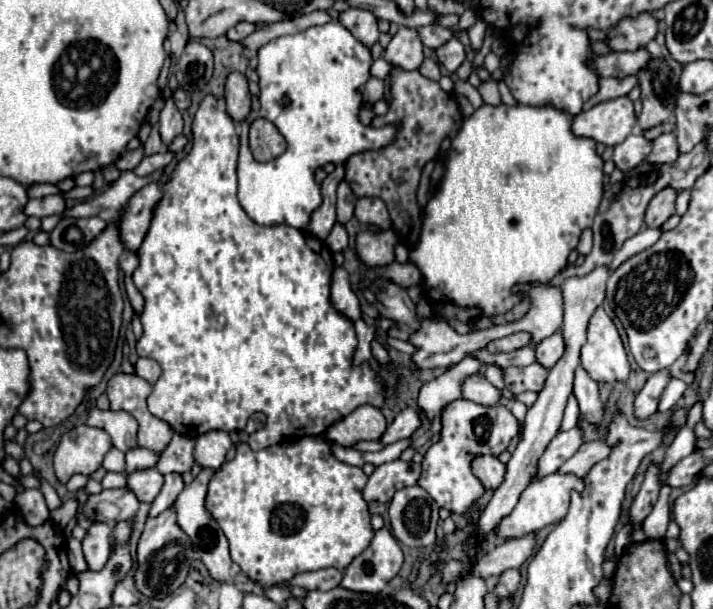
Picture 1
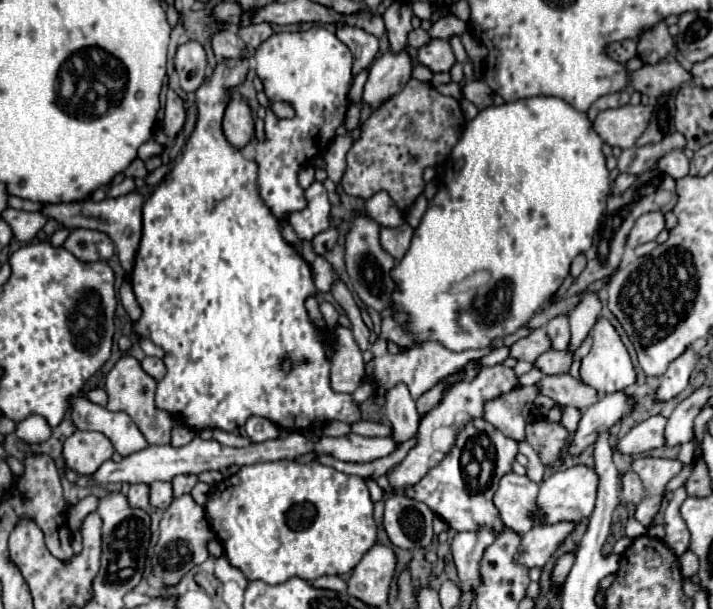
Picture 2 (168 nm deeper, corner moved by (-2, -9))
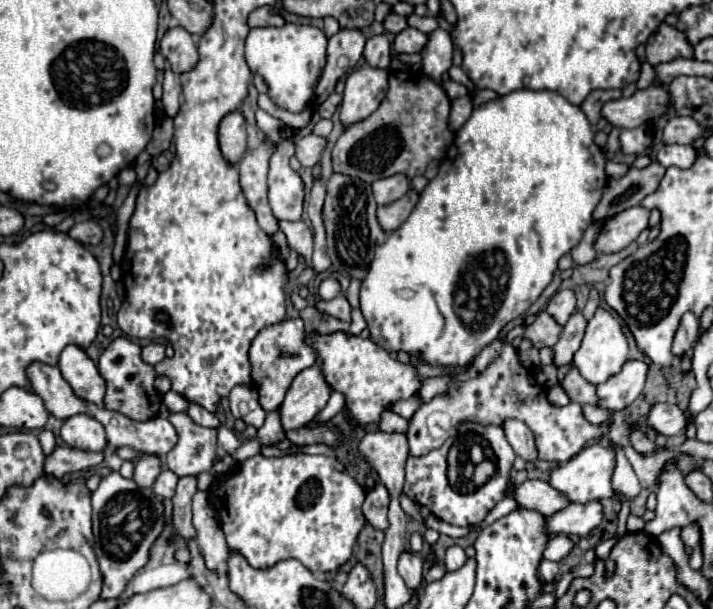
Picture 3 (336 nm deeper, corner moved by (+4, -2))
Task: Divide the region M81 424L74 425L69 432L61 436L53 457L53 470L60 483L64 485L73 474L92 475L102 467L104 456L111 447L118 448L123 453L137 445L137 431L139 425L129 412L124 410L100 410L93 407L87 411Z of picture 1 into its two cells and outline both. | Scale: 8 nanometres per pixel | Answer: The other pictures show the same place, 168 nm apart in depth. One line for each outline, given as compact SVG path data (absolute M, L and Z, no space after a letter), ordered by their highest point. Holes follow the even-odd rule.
M95 406L87 411L83 421L88 426L105 430L110 435L113 448L118 448L123 453L137 445L139 425L129 412L100 410Z
M85 422L74 426L61 436L53 457L53 470L55 470L57 478L60 479L60 483L64 485L73 474L89 476L96 472L98 468L102 467L103 458L108 450L113 447L110 435L105 430L88 426Z

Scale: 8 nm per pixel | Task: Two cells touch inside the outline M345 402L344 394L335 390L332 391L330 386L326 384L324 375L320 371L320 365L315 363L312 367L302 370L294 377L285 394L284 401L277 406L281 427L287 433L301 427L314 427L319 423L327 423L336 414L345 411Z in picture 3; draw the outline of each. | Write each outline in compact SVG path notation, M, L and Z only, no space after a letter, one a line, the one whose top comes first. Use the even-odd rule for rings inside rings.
M317 363L299 372L292 380L284 401L277 406L284 432L306 427L325 407L332 392Z
M334 390L331 393L328 402L325 404L325 407L320 410L319 414L317 414L312 421L306 424L306 427L314 427L319 423L327 423L328 420L331 420L336 414L345 411L345 402L346 398L344 398L344 394Z

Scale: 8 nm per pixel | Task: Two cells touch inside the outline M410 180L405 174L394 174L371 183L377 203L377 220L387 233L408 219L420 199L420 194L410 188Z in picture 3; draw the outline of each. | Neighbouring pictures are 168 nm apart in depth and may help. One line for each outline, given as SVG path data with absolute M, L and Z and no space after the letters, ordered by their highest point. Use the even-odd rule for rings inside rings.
M394 174L371 183L377 206L384 206L395 202L410 190L410 180L405 174Z
M412 188L395 202L384 206L377 206L377 220L381 228L387 233L399 228L408 219L419 199L420 194Z

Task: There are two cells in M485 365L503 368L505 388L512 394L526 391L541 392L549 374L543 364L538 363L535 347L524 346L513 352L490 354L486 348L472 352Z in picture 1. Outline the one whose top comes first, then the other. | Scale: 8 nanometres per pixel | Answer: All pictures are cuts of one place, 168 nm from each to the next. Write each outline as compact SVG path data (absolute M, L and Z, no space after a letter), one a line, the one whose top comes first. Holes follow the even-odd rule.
M532 345L524 346L513 352L490 354L486 348L472 352L472 356L478 357L485 365L509 367L525 367L537 361L535 347Z
M538 361L525 367L509 367L503 369L505 388L512 394L520 394L526 391L541 392L546 385L549 374L548 369Z

